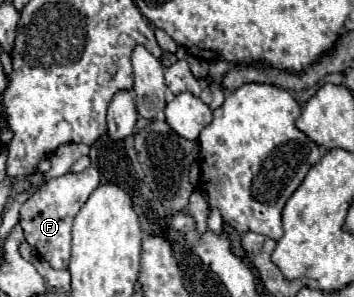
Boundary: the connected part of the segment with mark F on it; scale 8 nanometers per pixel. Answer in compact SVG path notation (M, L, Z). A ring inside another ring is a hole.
M86 168L78 174L64 174L60 178L50 180L44 184L20 210L20 224L24 228L26 242L50 262L56 270L66 270L70 262L70 230L74 216L80 212L80 208L86 204L88 196L100 186L100 174L96 168Z

